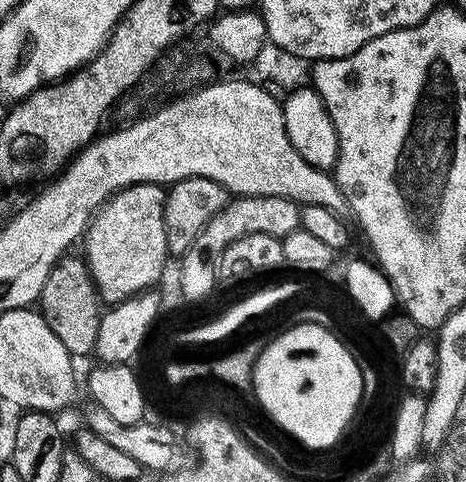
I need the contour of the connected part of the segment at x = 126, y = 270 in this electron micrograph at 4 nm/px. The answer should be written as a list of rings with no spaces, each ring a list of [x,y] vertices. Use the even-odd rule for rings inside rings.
[[[141,182],[128,188],[116,191],[103,206],[99,206],[89,226],[86,227],[84,243],[86,254],[84,261],[90,267],[90,275],[98,297],[103,303],[117,304],[125,298],[132,298],[149,290],[155,285],[154,281],[162,274],[168,259],[168,236],[164,224],[167,191],[157,182]]]

